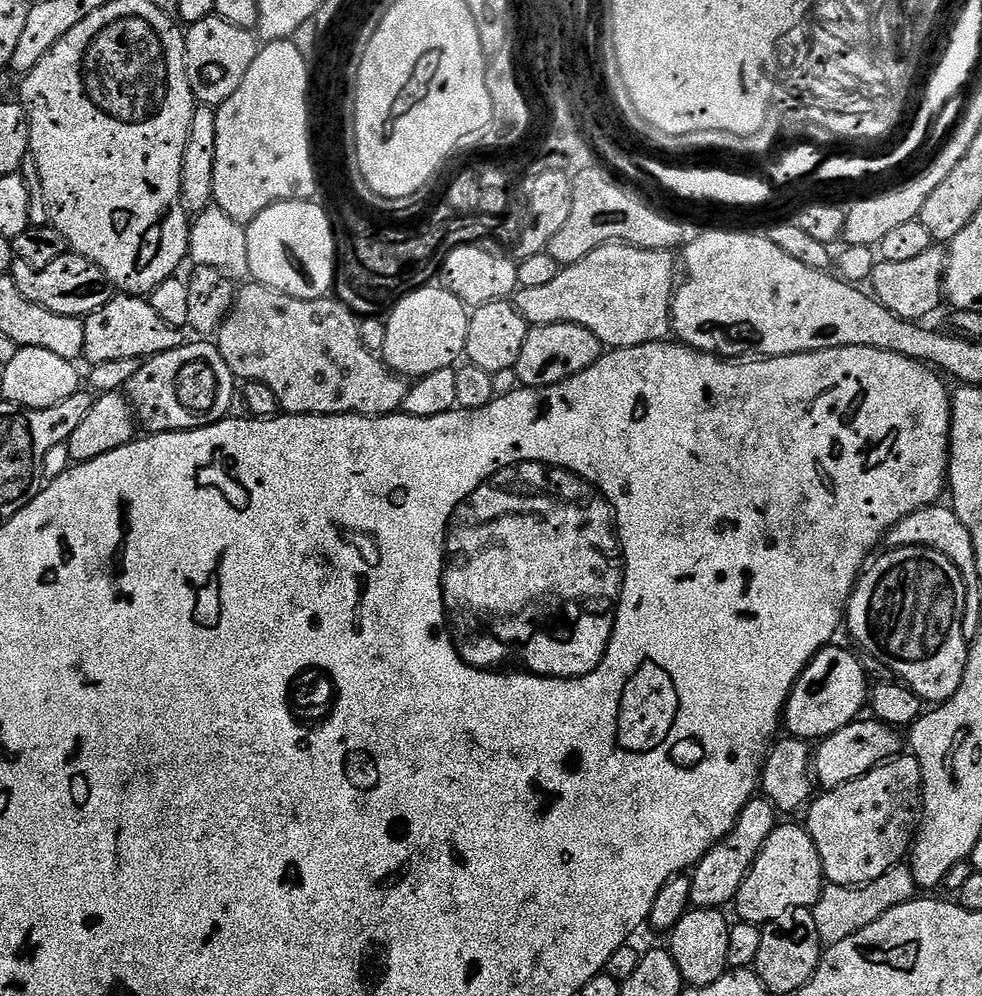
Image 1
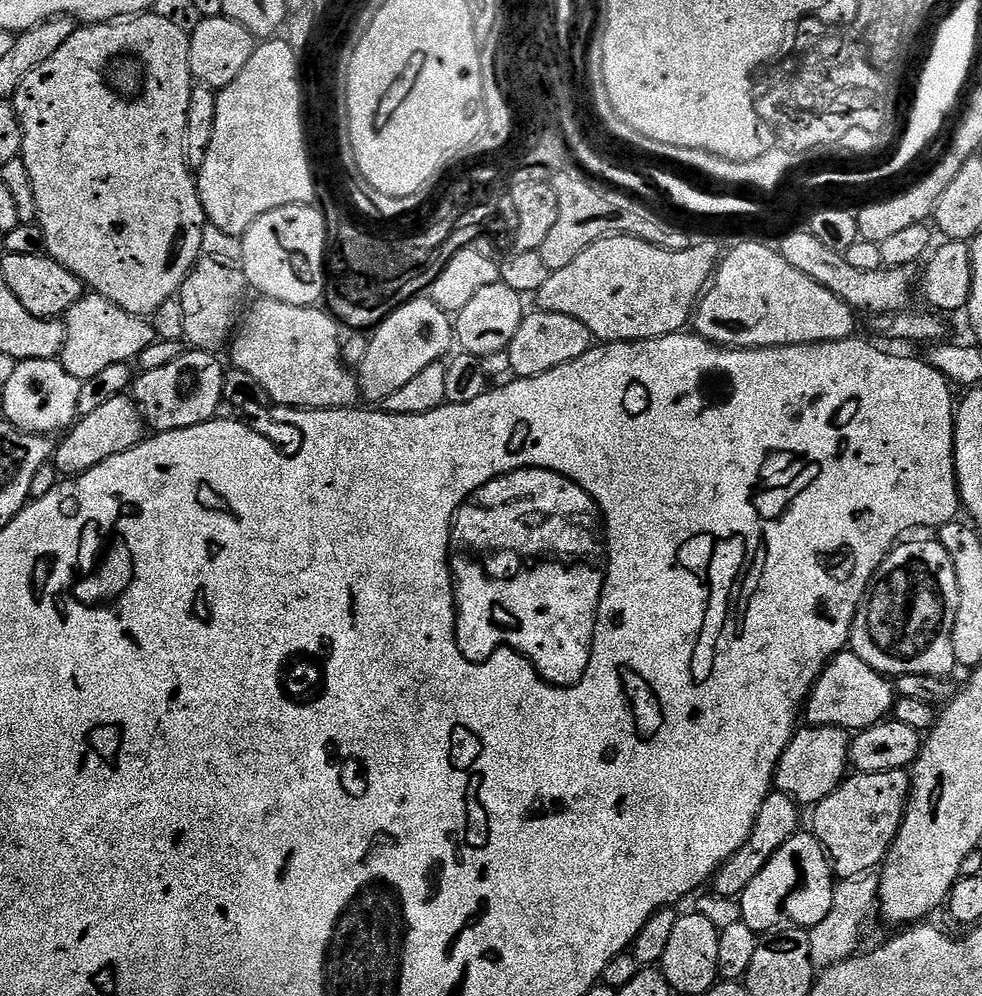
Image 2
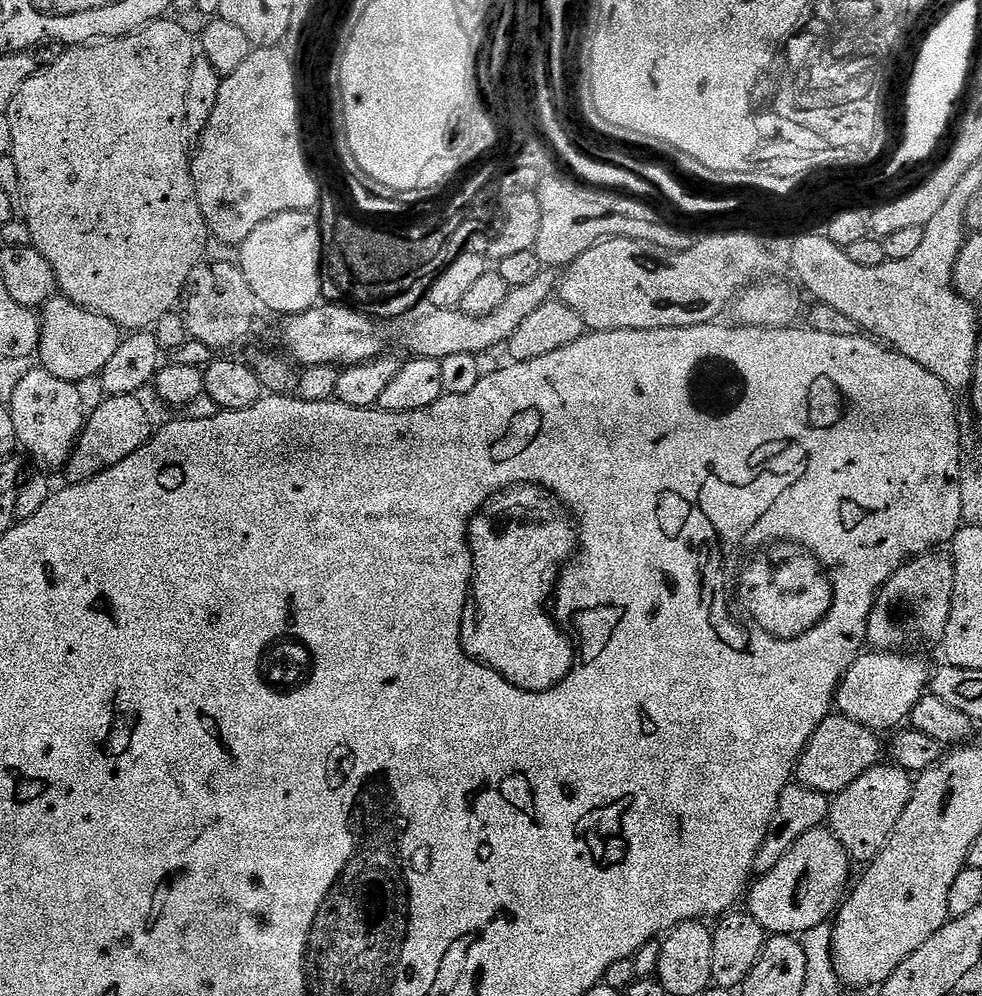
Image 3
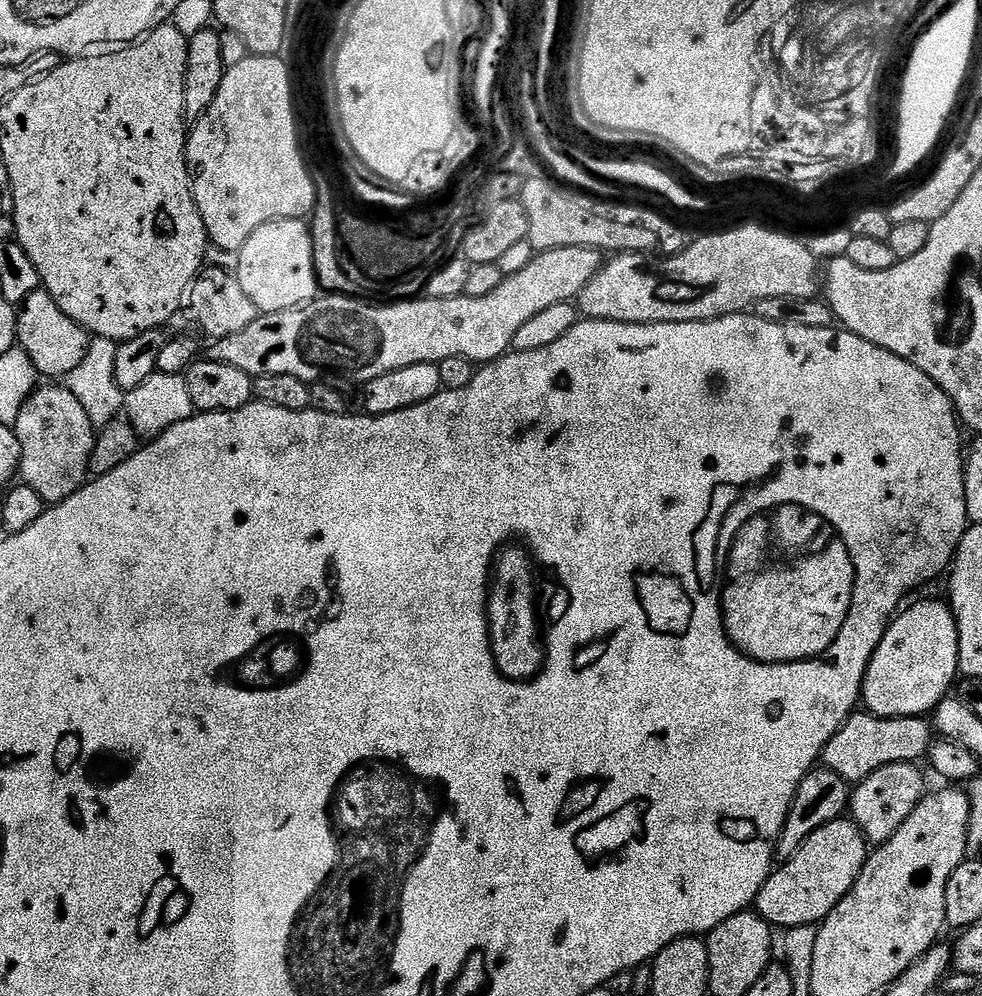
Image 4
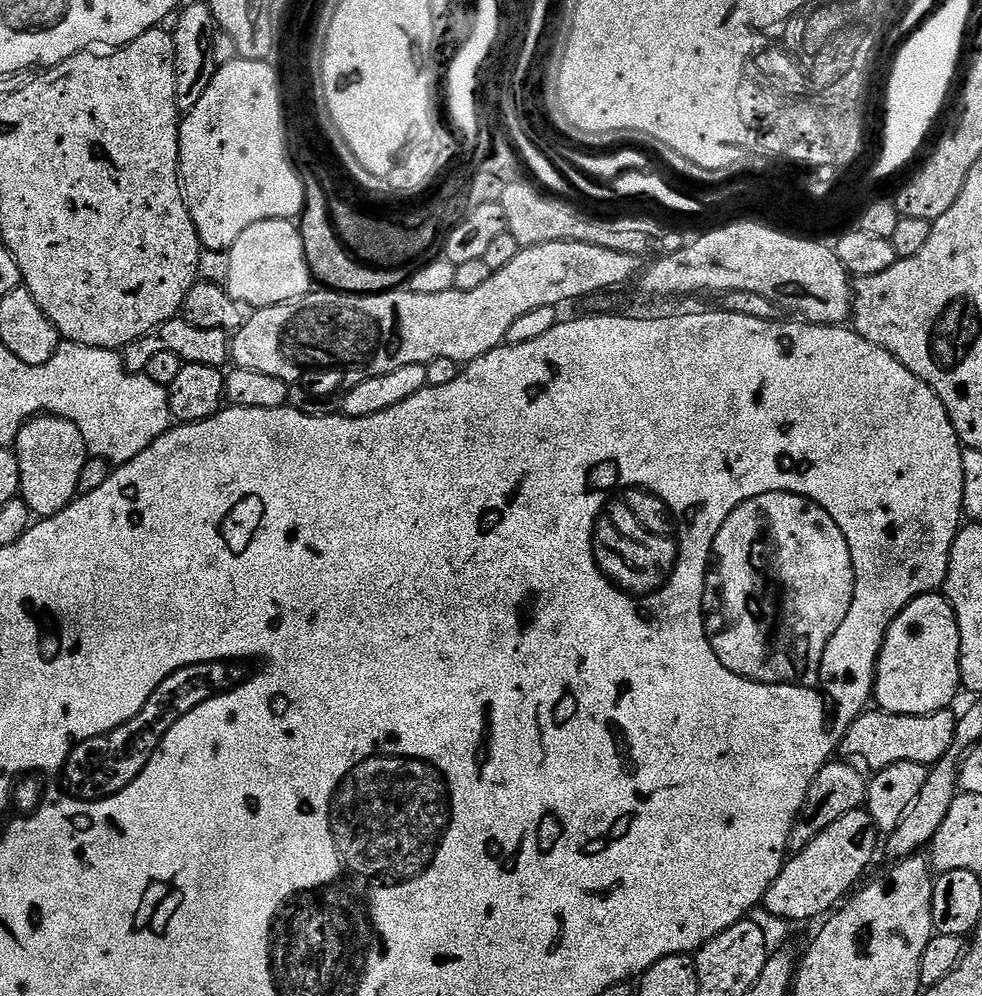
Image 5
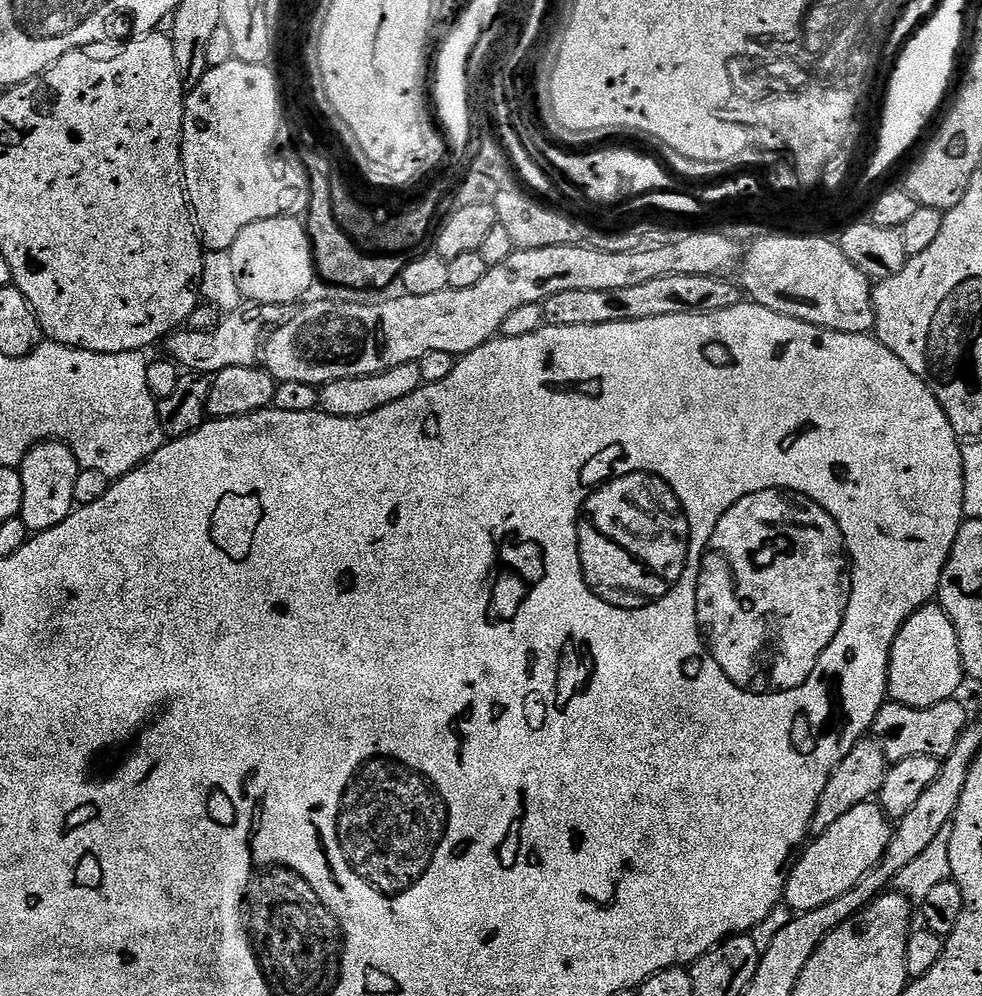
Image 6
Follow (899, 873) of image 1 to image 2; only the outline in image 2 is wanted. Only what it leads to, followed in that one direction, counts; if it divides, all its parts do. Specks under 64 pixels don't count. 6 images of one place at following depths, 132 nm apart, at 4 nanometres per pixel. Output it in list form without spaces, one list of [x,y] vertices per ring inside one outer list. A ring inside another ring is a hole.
[[[866,874],[855,880],[840,880],[832,892],[831,910],[818,926],[809,929],[810,958],[813,969],[827,970],[840,964],[858,951],[864,926],[877,913],[880,893],[880,876]]]

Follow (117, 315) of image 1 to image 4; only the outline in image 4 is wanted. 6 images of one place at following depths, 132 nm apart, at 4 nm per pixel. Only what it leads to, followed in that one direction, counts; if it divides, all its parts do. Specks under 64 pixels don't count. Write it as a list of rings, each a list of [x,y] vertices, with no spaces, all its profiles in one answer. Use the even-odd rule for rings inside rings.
[[[41,290],[30,294],[30,298],[26,298],[26,302],[19,305],[16,314],[16,342],[28,355],[41,377],[67,378],[82,362],[82,358],[86,358],[90,336],[82,326],[78,326],[78,322],[66,318],[66,314],[58,310],[58,304],[54,302],[54,298],[50,298],[48,292]]]

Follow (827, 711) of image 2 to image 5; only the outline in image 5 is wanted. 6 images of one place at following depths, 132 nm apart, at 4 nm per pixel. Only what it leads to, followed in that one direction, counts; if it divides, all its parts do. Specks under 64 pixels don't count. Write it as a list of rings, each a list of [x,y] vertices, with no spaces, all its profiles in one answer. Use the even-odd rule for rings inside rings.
[[[939,591],[927,592],[925,596],[914,598],[896,621],[888,627],[884,636],[884,645],[880,658],[876,661],[876,683],[874,700],[879,711],[890,714],[910,714],[921,716],[931,712],[943,712],[951,709],[956,691],[961,691],[960,682],[960,631],[954,610],[948,597]]]

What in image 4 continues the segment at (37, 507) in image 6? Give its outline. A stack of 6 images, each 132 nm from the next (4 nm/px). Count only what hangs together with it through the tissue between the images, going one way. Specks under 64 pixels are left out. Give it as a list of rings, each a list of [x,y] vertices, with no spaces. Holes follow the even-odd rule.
[[[60,386],[60,388],[37,387],[36,391],[32,393],[32,397],[22,406],[14,427],[18,446],[22,446],[19,479],[28,484],[30,490],[34,490],[34,494],[42,497],[45,505],[61,504],[63,500],[73,496],[79,488],[84,487],[88,476],[90,454],[96,445],[98,428],[97,425],[90,422],[90,414],[86,414],[82,402],[78,402],[78,398],[74,398],[74,394],[66,386]]]

